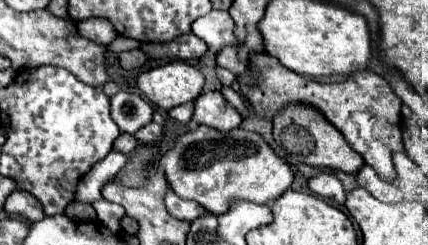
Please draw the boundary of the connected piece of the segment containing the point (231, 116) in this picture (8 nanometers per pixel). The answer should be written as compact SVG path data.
M203 92L195 100L195 114L193 122L213 126L217 130L231 130L241 124L239 112L223 98L221 92Z

